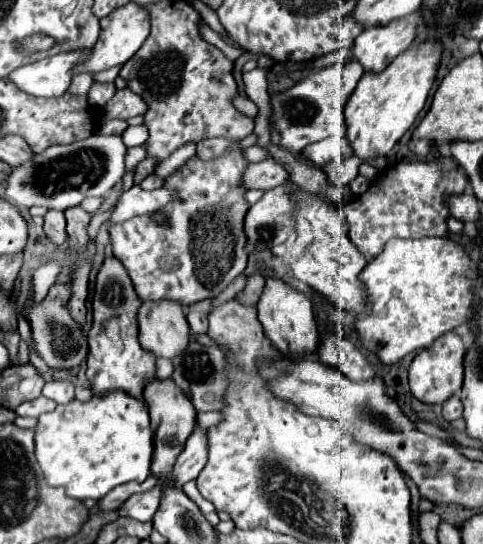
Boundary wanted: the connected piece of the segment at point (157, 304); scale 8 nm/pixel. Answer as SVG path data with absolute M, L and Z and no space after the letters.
M146 300L138 310L140 344L156 356L174 358L190 342L190 326L182 302Z

